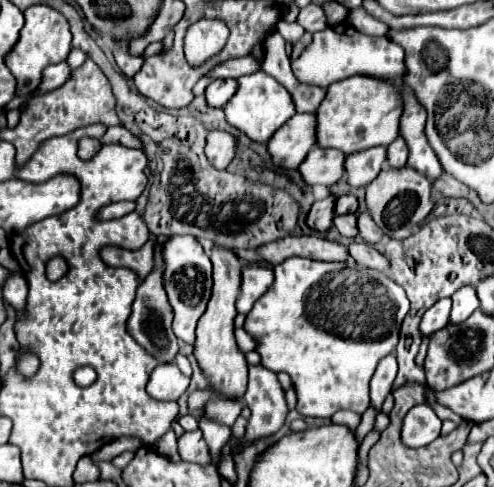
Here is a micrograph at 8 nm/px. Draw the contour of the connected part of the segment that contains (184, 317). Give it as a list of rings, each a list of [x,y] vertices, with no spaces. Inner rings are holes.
[[[171,236],[163,246],[163,262],[163,286],[175,314],[173,332],[177,338],[193,344],[195,324],[205,312],[205,306],[211,296],[211,260],[193,236]]]

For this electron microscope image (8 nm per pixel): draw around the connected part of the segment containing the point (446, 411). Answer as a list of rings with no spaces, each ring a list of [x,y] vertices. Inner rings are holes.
[[[429,388],[427,391],[427,403],[435,410],[437,416],[442,420],[452,420],[455,424],[459,425],[462,421],[457,414],[451,411],[449,408],[445,406],[441,406],[435,398],[434,390]]]

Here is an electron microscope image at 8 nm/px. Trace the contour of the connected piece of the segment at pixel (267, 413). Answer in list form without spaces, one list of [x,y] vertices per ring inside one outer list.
[[[261,364],[249,366],[249,388],[243,396],[251,410],[247,424],[247,438],[257,440],[277,432],[287,416],[287,404],[275,372]]]

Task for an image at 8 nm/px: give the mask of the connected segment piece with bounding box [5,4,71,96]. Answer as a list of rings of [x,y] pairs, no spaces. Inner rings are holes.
[[[45,4],[29,6],[23,14],[25,14],[25,24],[19,32],[19,40],[13,46],[13,50],[5,56],[5,64],[17,80],[17,96],[29,94],[33,88],[37,88],[41,70],[47,68],[49,64],[59,64],[67,60],[67,54],[71,50],[71,32],[63,14]]]

